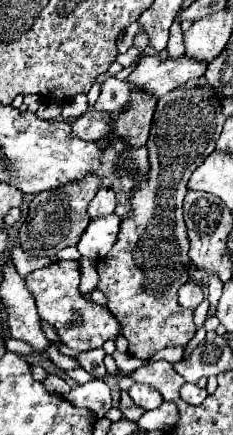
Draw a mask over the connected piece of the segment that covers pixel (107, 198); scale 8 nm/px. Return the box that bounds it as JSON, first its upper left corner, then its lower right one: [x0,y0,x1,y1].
[88,188,116,218]

